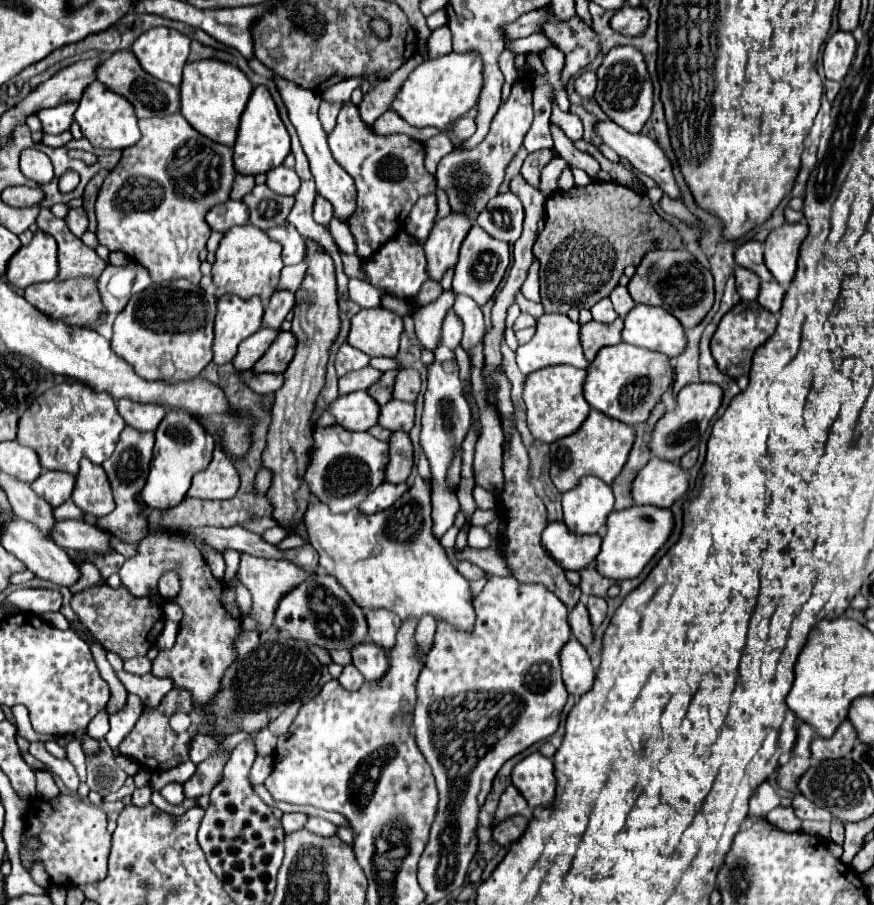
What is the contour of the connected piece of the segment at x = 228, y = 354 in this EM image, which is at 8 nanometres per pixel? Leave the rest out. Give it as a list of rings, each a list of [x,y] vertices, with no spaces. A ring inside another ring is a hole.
[[[220,297],[214,319],[214,345],[212,361],[222,365],[230,363],[236,355],[240,341],[250,337],[262,327],[262,301],[258,297]]]

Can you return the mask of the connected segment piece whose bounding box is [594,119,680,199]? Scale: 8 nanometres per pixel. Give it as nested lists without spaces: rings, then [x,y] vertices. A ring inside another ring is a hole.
[[[608,119],[598,121],[594,125],[594,133],[604,145],[614,149],[620,157],[628,159],[636,171],[652,177],[666,195],[670,195],[672,199],[680,197],[672,175],[672,165],[656,141],[640,133],[628,133],[626,129]]]

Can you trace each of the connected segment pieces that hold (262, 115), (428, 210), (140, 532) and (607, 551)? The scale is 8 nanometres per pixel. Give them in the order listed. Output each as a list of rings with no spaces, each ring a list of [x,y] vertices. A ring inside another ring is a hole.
[[[264,85],[254,87],[248,105],[242,113],[240,127],[238,127],[238,139],[234,143],[234,169],[240,175],[258,175],[266,173],[272,167],[282,165],[284,157],[290,153],[290,135],[278,115],[276,103],[272,101],[272,95]]]
[[[424,195],[420,197],[420,201],[416,201],[416,205],[412,207],[412,213],[408,215],[408,221],[404,221],[404,229],[418,241],[424,243],[434,219],[436,219],[436,195]]]
[[[126,427],[120,433],[120,441],[116,445],[116,451],[112,453],[110,459],[106,459],[102,463],[110,485],[112,485],[112,495],[114,495],[114,511],[106,517],[98,517],[96,521],[100,521],[100,525],[104,525],[104,529],[108,529],[108,533],[116,533],[116,537],[120,537],[120,541],[128,541],[128,545],[138,545],[146,535],[148,535],[148,517],[146,517],[146,505],[140,505],[138,495],[144,489],[142,485],[146,483],[148,477],[148,465],[152,459],[152,447],[154,447],[154,433],[138,433],[132,427]]]
[[[632,505],[624,511],[612,511],[606,521],[606,535],[602,537],[602,549],[596,557],[596,571],[602,577],[624,581],[634,579],[642,573],[646,563],[654,557],[654,553],[666,543],[670,537],[674,519],[670,509],[660,509],[652,505]]]

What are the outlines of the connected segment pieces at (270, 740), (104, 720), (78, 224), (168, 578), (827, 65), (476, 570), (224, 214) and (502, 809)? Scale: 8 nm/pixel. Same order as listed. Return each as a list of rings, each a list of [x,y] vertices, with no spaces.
[[[264,727],[264,729],[260,729],[258,733],[256,733],[256,737],[254,737],[254,741],[256,741],[256,752],[260,757],[266,757],[266,755],[270,755],[270,753],[274,753],[274,747],[276,747],[276,737]]]
[[[100,711],[92,721],[90,721],[90,725],[88,725],[88,735],[90,737],[94,737],[94,739],[104,739],[106,737],[106,733],[108,733],[108,715],[106,715],[106,711]]]
[[[82,207],[70,209],[68,215],[66,215],[66,223],[68,223],[68,229],[70,229],[74,235],[80,237],[80,235],[86,231],[86,227],[88,227],[88,217],[86,217],[86,213],[84,213]]]
[[[164,573],[158,582],[158,591],[163,597],[172,598],[180,589],[180,579],[176,573]]]
[[[846,31],[834,33],[828,39],[824,53],[822,53],[822,65],[824,65],[826,79],[840,83],[846,77],[854,55],[856,55],[856,41],[852,33],[846,33]]]
[[[458,561],[456,567],[458,567],[458,571],[460,571],[464,577],[468,577],[468,581],[476,581],[476,579],[482,579],[482,577],[484,577],[484,571],[482,571],[478,565],[470,563],[470,561]]]
[[[226,201],[216,207],[212,207],[206,215],[206,221],[212,231],[226,233],[228,229],[236,225],[248,225],[248,207],[244,201]]]
[[[508,785],[506,791],[502,793],[502,797],[500,797],[492,829],[498,825],[498,821],[504,821],[504,819],[508,819],[512,815],[518,815],[518,813],[524,813],[524,811],[528,811],[528,805],[526,805],[524,797],[520,795],[520,791],[514,785]]]

